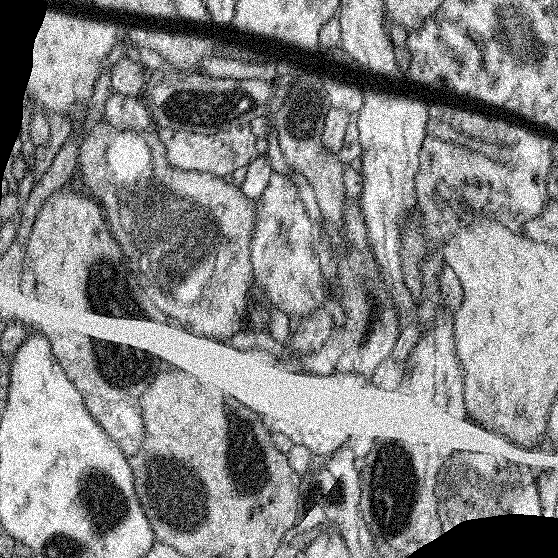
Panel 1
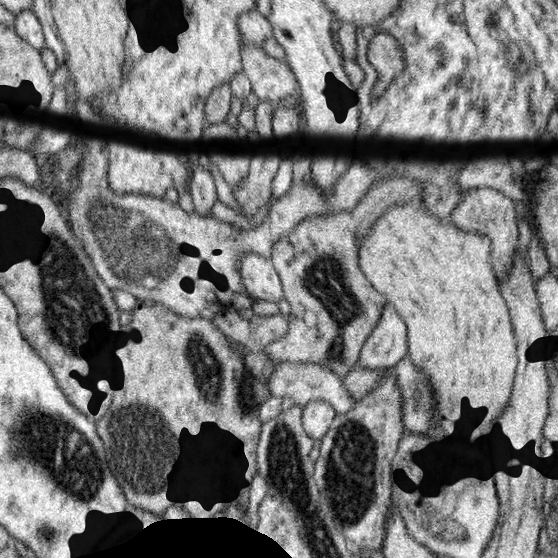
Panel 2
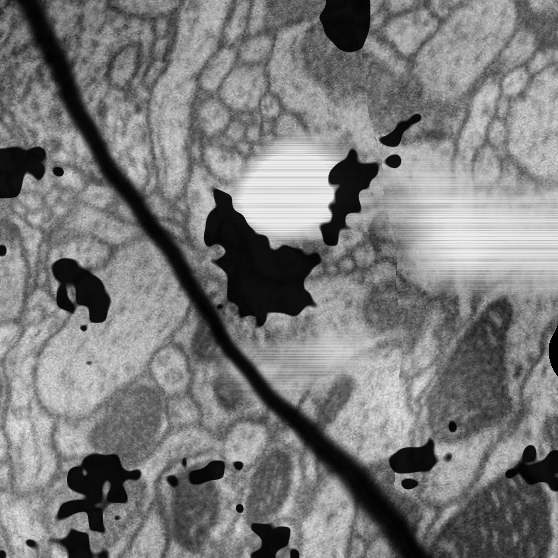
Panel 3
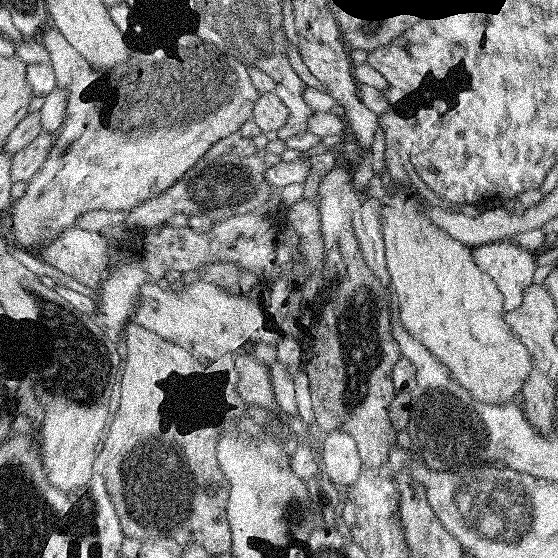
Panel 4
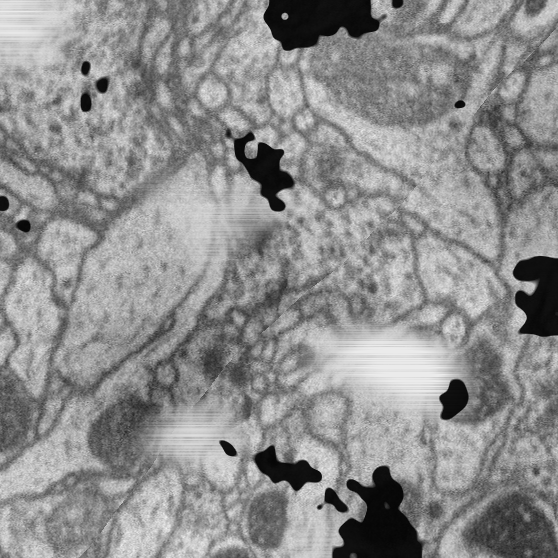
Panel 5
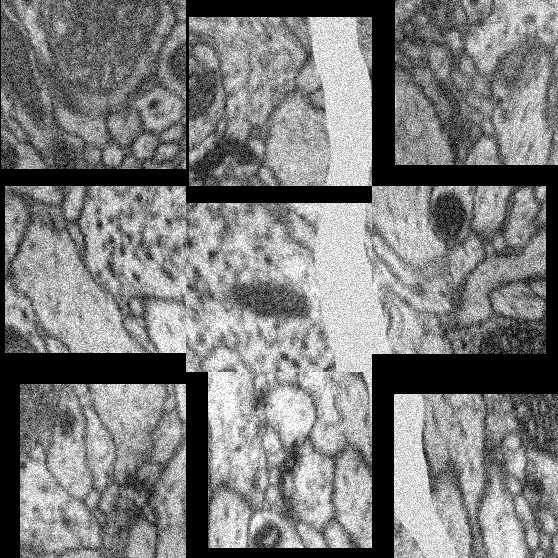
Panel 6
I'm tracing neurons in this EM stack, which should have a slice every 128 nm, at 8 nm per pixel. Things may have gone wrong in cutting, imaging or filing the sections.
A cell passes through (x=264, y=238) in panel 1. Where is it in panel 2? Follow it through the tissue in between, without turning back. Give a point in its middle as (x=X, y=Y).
(x=260, y=278)

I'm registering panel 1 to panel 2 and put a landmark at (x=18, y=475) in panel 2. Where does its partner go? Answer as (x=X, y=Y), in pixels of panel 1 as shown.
(x=27, y=489)

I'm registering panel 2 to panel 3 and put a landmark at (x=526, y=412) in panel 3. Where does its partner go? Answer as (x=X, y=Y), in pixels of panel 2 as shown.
(x=8, y=331)

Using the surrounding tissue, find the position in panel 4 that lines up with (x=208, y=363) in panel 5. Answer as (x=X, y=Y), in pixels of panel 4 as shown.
(x=363, y=354)

